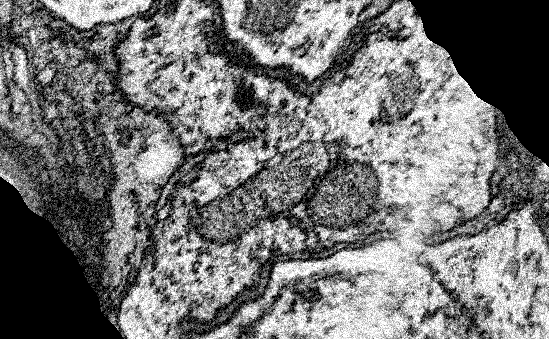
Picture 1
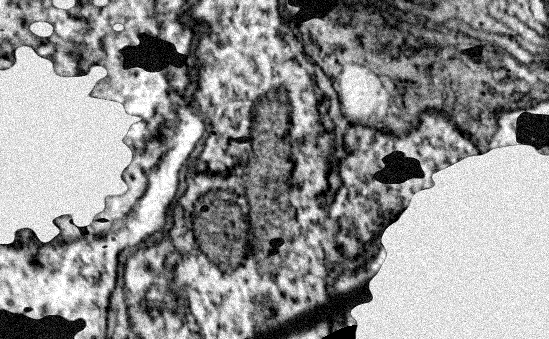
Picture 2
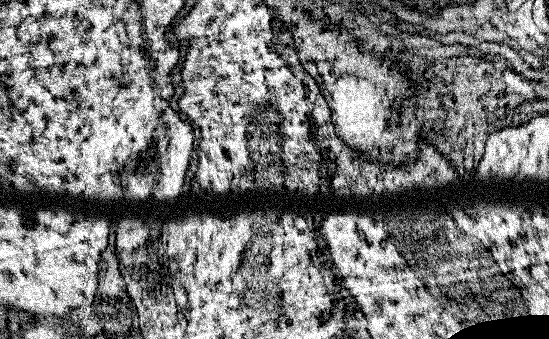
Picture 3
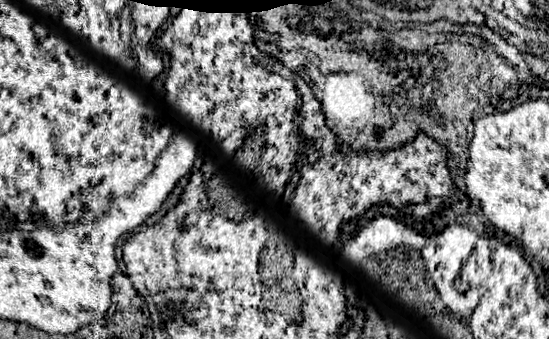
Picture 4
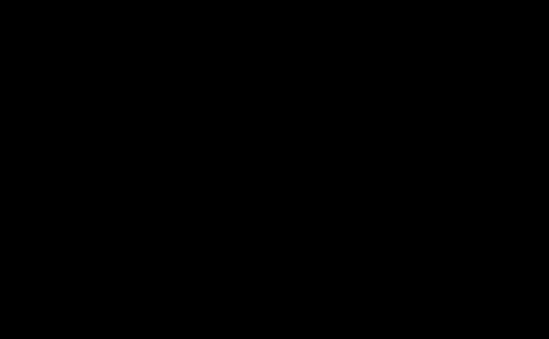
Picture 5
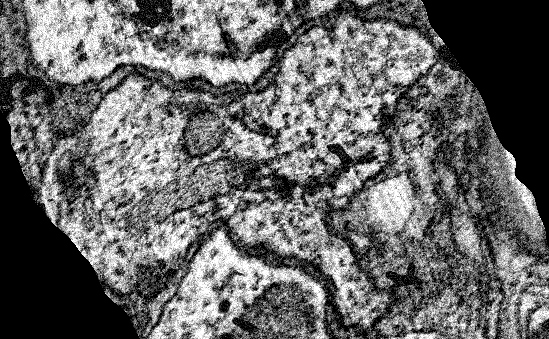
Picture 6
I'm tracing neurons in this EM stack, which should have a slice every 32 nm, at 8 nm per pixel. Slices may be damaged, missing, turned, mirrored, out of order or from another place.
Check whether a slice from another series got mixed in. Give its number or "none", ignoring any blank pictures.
none

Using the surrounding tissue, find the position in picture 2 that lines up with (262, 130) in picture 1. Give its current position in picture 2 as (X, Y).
(329, 209)

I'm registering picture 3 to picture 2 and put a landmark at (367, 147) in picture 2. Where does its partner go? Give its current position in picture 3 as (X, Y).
(360, 169)

